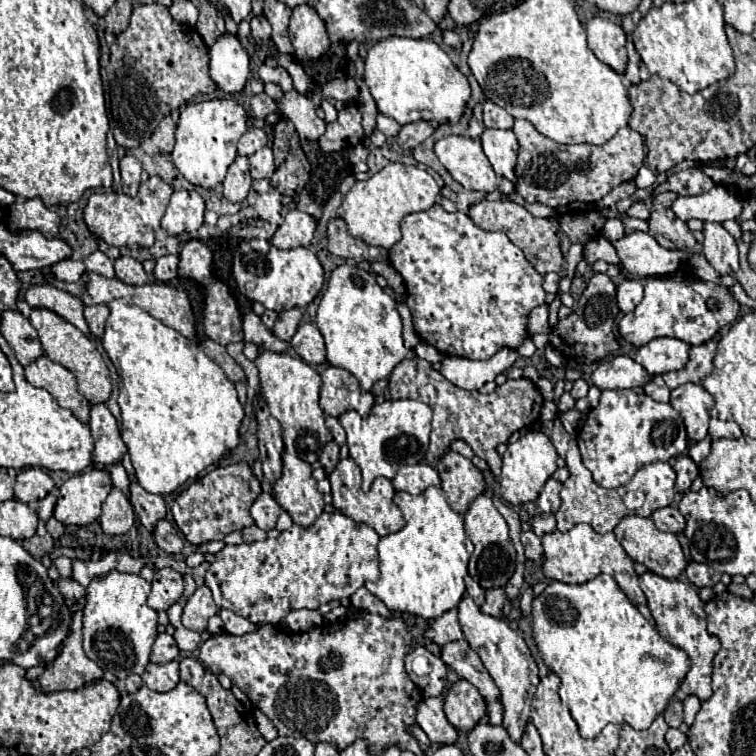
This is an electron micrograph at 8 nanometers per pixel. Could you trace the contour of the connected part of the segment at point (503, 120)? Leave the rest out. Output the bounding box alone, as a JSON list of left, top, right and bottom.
[483,101,513,129]

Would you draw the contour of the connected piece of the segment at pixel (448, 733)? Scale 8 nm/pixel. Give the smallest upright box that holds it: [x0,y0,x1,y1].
[417,697,457,743]

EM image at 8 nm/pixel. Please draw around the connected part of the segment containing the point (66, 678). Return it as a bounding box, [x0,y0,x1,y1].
[35,611,103,691]

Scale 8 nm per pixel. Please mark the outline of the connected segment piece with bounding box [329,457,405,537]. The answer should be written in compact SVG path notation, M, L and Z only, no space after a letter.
M351 457L347 459L341 459L335 469L329 473L329 483L331 483L331 495L333 495L333 501L331 505L351 517L355 523L365 523L369 525L371 529L377 531L377 535L389 535L389 533L397 533L399 529L405 527L405 519L403 519L403 513L397 509L397 505L393 503L393 495L395 495L395 489L391 485L389 479L385 477L377 477L371 491L369 493L363 493L361 491L361 471L359 467L355 465L355 461Z

